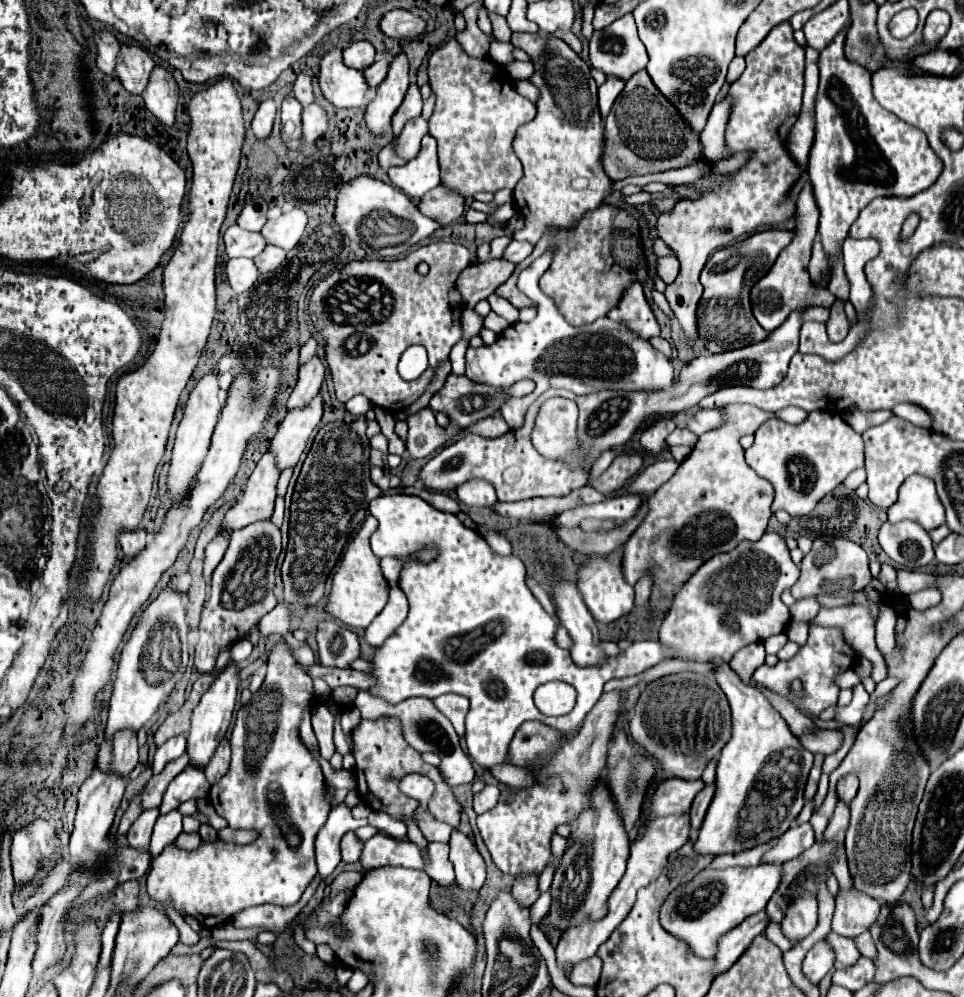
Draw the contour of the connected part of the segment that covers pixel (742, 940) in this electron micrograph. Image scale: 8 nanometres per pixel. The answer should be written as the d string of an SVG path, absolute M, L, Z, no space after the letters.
M762 910L758 914L748 916L738 928L726 932L726 936L722 936L722 940L718 942L714 976L718 976L720 972L726 972L742 956L742 952L752 944L752 940L766 930L768 922L770 918L766 910Z

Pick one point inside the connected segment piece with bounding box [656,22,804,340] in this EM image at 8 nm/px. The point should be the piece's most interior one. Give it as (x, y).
(768, 96)

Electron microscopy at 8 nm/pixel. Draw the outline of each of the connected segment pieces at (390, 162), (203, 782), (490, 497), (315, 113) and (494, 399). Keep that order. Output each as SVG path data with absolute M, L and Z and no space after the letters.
M386 146L386 148L380 152L378 160L380 160L380 166L382 166L384 170L388 170L390 166L398 166L398 164L404 164L404 162L406 162L404 158L400 158L400 156L396 154L396 146Z
M188 764L174 782L170 782L162 806L160 806L160 814L166 814L174 808L178 808L182 802L190 800L190 798L206 798L210 790L210 784L204 776L204 770L198 768L196 764Z
M468 480L464 484L460 484L456 488L456 494L458 494L458 500L468 504L468 506L480 506L480 508L488 508L496 502L496 492L494 492L494 486L486 480Z
M310 104L302 112L302 142L314 142L324 136L328 128L328 116L318 104Z
M448 374L444 388L442 388L438 394L432 396L430 408L432 408L434 412L446 412L458 428L468 428L468 426L476 424L478 420L488 418L488 416L494 416L496 412L500 412L502 404L504 404L510 396L526 396L526 394L530 394L532 390L534 390L534 382L532 382L532 380L520 380L520 382L516 382L514 386L510 386L508 390L502 390L502 388L488 386L488 384L478 384L478 382L474 382L474 380L468 380L466 376Z

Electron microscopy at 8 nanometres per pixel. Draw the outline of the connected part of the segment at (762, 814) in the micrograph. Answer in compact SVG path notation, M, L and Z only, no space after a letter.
M716 662L712 674L732 708L732 738L722 748L716 794L694 840L694 850L716 856L768 844L790 828L804 806L804 786L814 756L802 748L764 694L744 684L728 662Z

